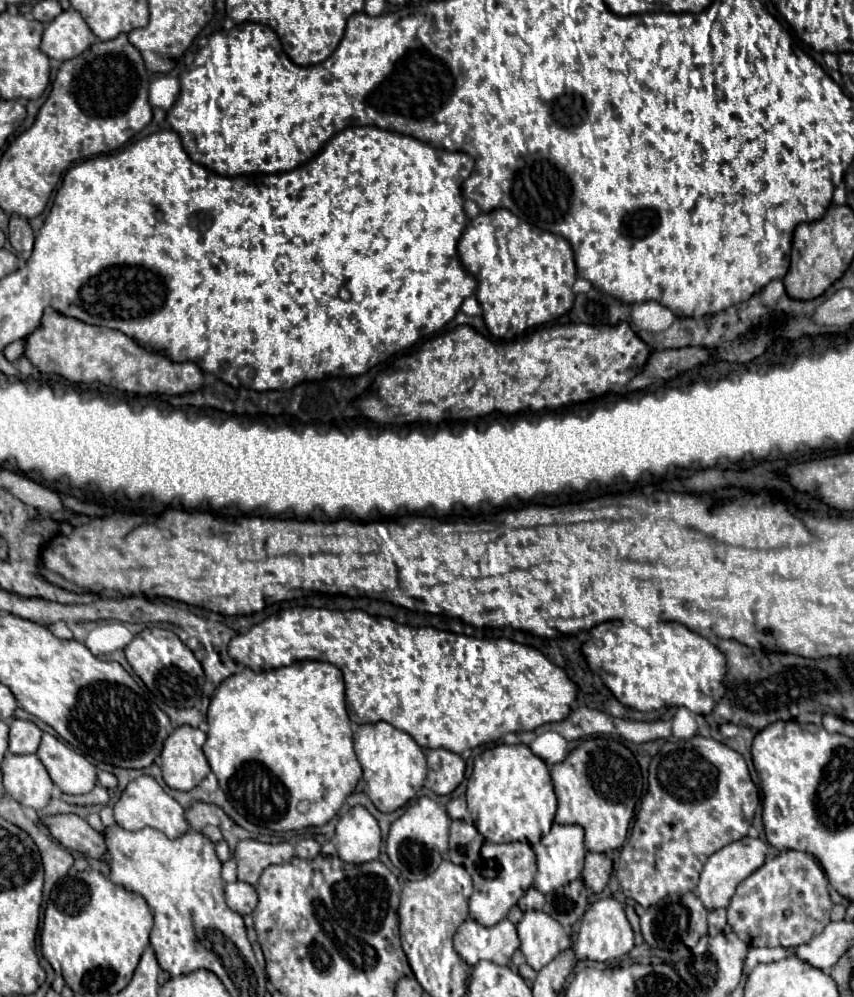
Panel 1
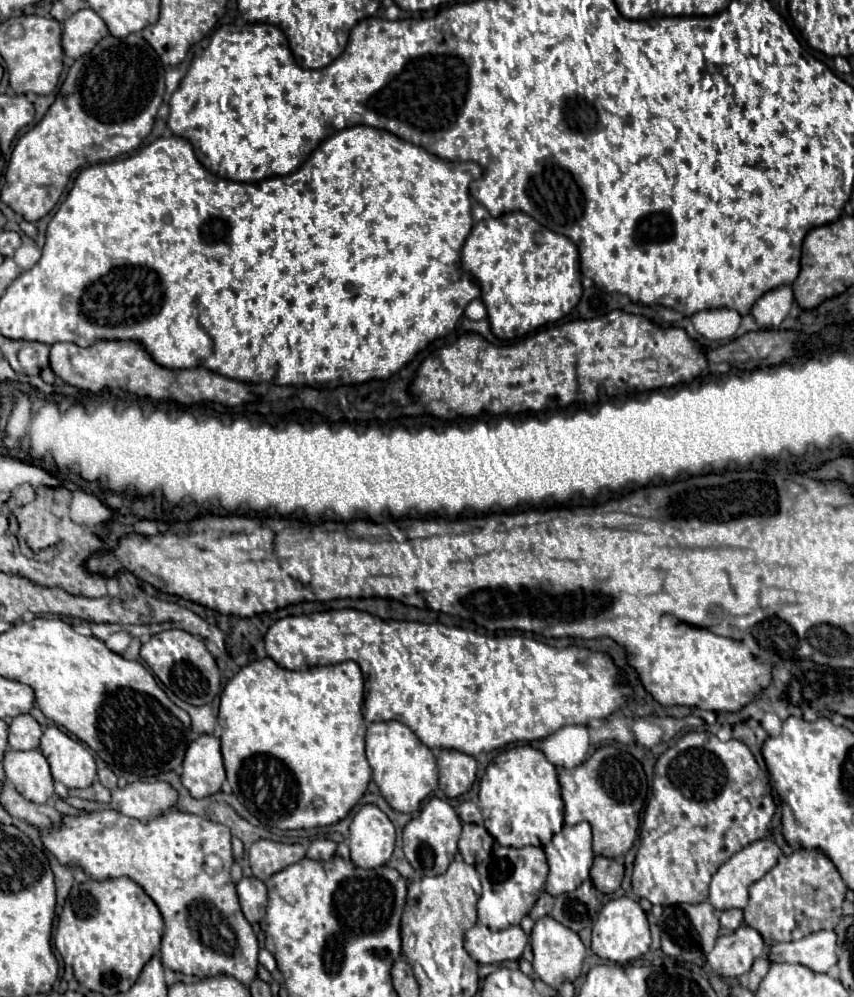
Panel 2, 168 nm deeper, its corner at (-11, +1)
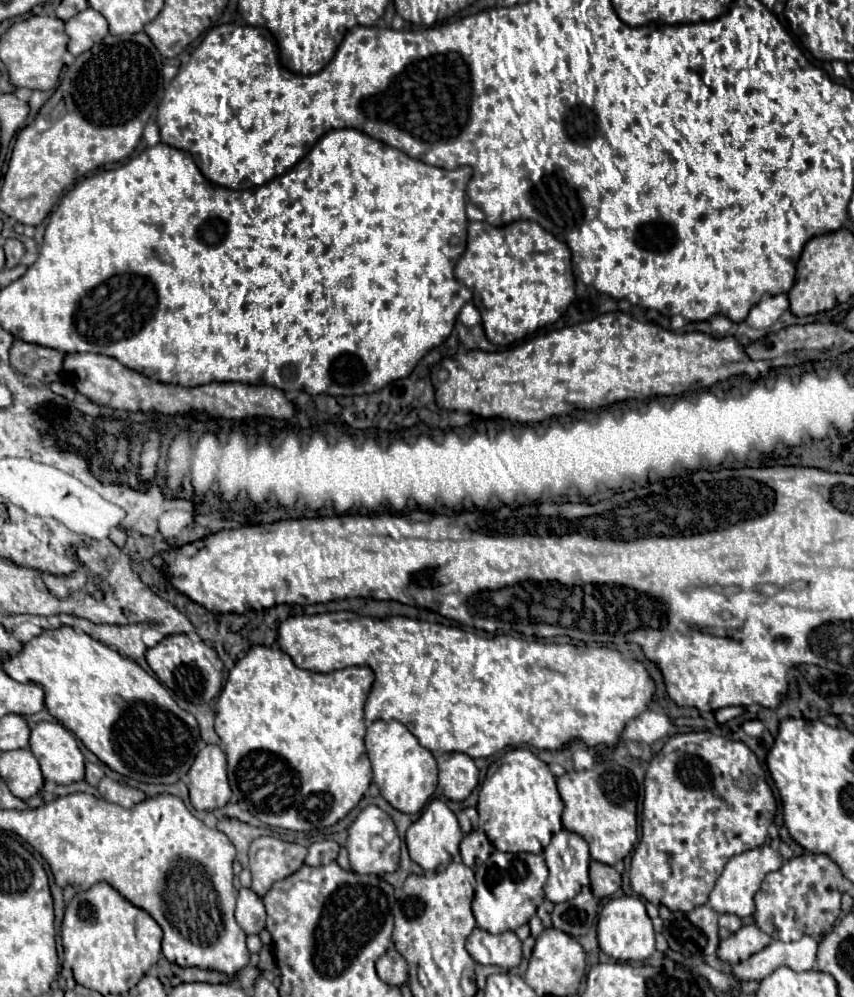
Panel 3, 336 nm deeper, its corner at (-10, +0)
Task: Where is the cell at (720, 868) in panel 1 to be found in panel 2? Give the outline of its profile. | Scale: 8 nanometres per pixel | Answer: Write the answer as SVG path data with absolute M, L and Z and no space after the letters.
M760 839L760 841L754 841L750 843L748 847L740 849L738 853L734 853L726 863L722 863L718 867L718 871L714 873L712 877L712 883L710 883L710 895L708 895L708 901L712 903L714 909L718 911L724 911L724 909L744 909L746 903L748 903L748 887L758 881L760 877L764 877L778 861L778 855L780 855L780 847L772 841L772 839Z

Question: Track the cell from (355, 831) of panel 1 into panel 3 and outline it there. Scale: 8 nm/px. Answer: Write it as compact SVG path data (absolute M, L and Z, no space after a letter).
M367 806L361 810L357 820L349 828L349 838L345 842L345 848L349 852L351 870L357 874L387 874L399 868L401 840L399 840L397 828L389 818L389 814L385 814L377 806Z

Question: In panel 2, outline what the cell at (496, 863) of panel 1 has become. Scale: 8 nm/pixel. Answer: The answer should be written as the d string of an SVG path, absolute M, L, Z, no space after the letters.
M492 847L492 859L488 863L488 875L480 877L482 881L482 897L478 901L478 919L486 923L490 929L500 931L510 925L518 925L524 915L532 909L538 895L544 889L544 881L548 875L548 863L542 847Z

